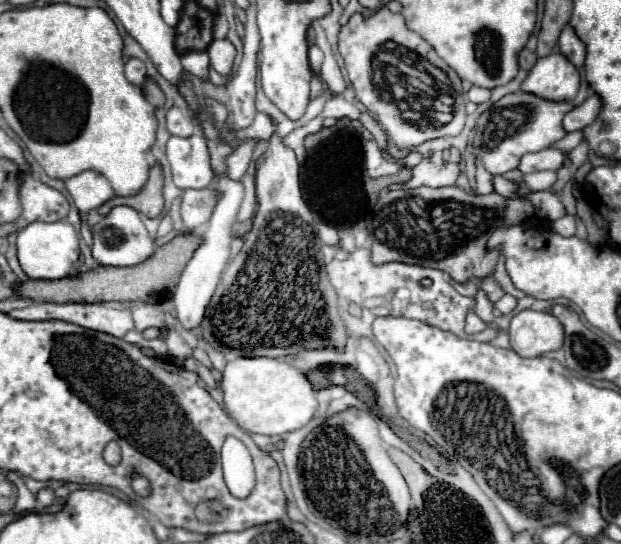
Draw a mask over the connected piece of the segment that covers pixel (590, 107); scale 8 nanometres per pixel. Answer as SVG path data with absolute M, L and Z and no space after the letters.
M591 94L581 106L577 106L565 114L563 130L565 132L583 130L585 126L589 126L595 120L595 116L599 114L599 108L601 108L601 98L597 94Z

